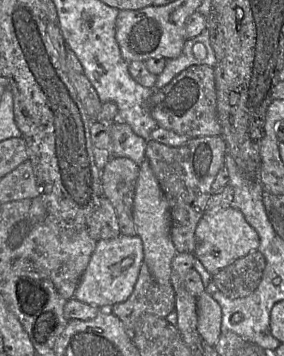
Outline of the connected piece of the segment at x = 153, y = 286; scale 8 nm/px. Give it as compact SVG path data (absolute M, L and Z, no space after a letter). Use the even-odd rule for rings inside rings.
M143 263L130 297L108 309L116 315L131 334L143 314L167 318L175 312L175 293L171 285L157 282L146 263Z

